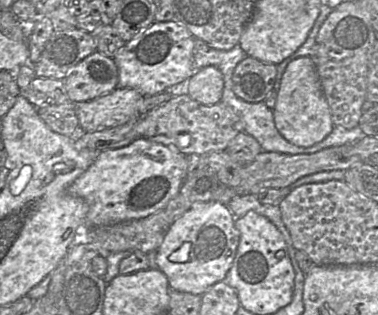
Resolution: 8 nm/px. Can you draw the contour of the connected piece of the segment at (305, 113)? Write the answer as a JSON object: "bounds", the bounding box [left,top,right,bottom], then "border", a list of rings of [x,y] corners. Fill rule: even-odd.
{"bounds":[273,56,333,147],"border":[[[309,56],[299,57],[287,65],[273,114],[279,133],[299,147],[310,147],[321,142],[333,130],[330,107],[323,93],[315,64]]]}

